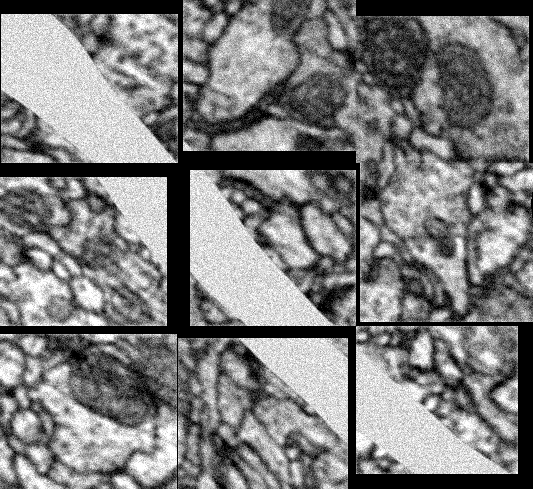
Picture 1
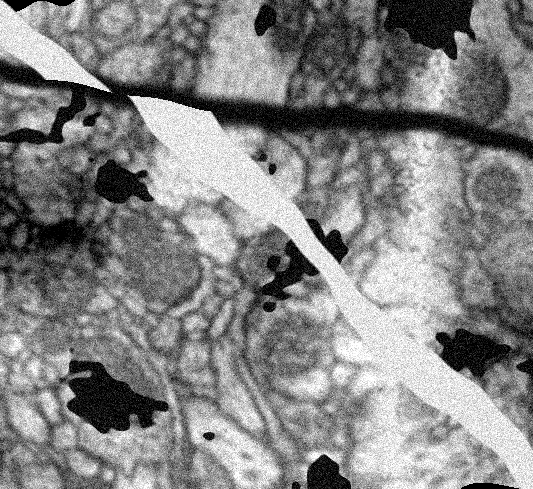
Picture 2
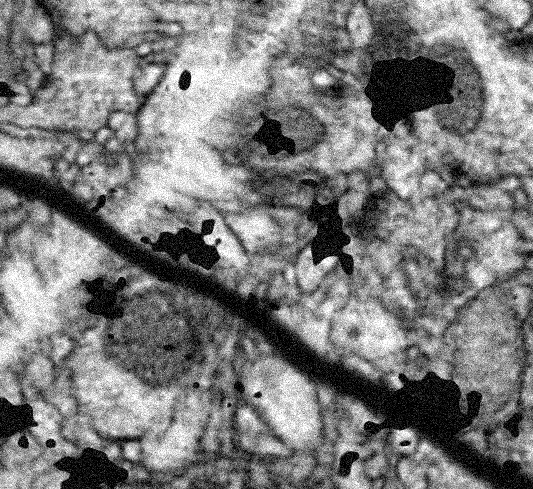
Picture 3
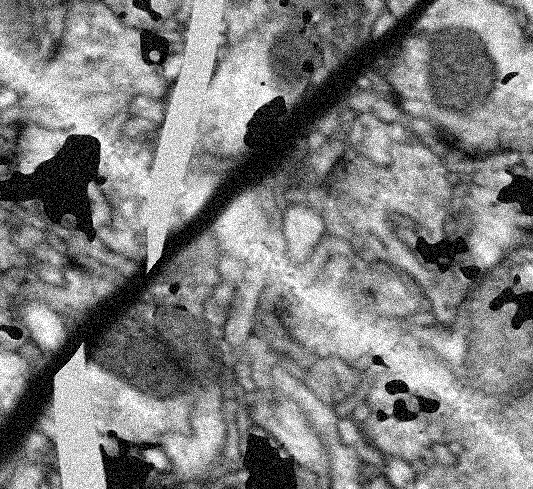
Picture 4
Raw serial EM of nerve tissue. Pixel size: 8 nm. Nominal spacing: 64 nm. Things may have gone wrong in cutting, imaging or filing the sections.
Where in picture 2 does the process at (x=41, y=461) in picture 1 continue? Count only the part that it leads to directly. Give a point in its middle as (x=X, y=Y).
(x=50, y=405)

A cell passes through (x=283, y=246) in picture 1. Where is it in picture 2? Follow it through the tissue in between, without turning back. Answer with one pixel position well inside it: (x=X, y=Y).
(x=211, y=233)

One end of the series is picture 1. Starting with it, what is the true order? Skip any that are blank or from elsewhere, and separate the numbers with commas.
1, 4, 3, 2

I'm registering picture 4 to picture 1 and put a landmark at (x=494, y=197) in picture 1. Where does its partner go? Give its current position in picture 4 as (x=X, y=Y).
(x=472, y=198)

